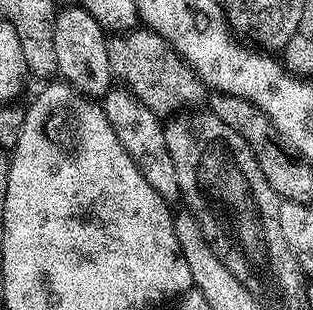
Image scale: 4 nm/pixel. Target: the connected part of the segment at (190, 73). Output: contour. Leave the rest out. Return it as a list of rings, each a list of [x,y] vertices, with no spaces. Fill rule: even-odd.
[[[134,29],[124,33],[117,33],[108,40],[109,48],[107,49],[107,57],[109,64],[113,70],[114,76],[118,80],[122,79],[124,86],[133,94],[136,99],[143,105],[147,105],[147,109],[151,109],[159,117],[173,117],[178,113],[187,109],[197,109],[200,103],[205,99],[206,84],[202,83],[197,72],[182,59],[180,53],[170,45],[166,39],[159,33],[148,29]]]

